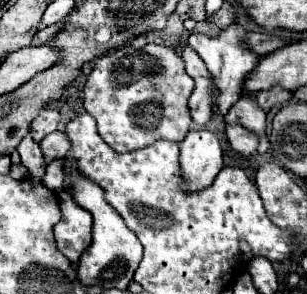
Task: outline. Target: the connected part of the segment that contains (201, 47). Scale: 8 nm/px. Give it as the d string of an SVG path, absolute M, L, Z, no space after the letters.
M232 24L226 30L222 30L216 38L210 38L210 36L204 36L204 34L190 34L188 36L188 44L202 56L202 60L206 62L210 74L214 76L214 84L216 84L216 90L218 90L216 104L218 104L220 114L226 114L228 108L234 102L238 102L238 98L242 98L242 94L244 94L242 92L244 78L256 68L256 64L260 60L258 54L248 50L246 40L244 40L246 34L248 34L248 30L244 30L244 26Z

